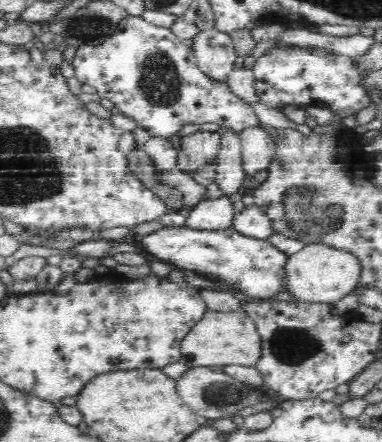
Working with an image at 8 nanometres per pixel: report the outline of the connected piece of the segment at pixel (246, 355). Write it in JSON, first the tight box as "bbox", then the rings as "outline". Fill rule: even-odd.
{"bbox":[180,311,263,367],"outline":[[[206,311],[206,315],[195,324],[193,330],[183,338],[180,346],[180,362],[188,366],[237,366],[255,367],[263,356],[261,335],[255,319],[247,312],[220,312]]]}

